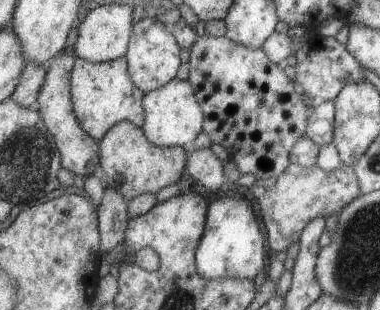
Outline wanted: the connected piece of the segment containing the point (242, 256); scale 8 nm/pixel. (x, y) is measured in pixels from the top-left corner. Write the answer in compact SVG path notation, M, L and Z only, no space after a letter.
M219 192L216 200L209 203L208 214L206 218L205 232L202 234L201 242L196 250L196 267L199 274L205 278L220 279L225 277L231 278L248 278L254 280L257 273L261 271L265 264L265 236L261 232L261 226L253 214L253 207L247 197L239 194L231 196L222 196Z

